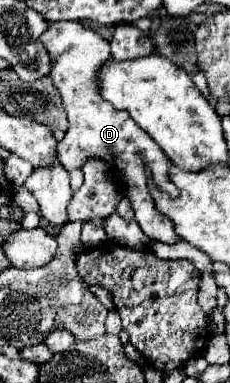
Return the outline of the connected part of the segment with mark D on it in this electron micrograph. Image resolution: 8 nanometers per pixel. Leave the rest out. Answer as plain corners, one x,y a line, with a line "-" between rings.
57,21
49,23
47,31
41,35
41,43
47,47
51,55
51,73
53,85
59,89
67,117
69,117
69,131
65,137
57,143
57,157
63,163
67,171
81,169
87,157
99,157
103,159
117,179
123,185
125,197
131,201
135,211
135,221
143,229
143,233
161,243
177,243
181,237
175,233
175,225
171,219
163,217
153,203
153,197
149,195
149,189
145,185
145,165
143,159
147,159
147,169
153,173
153,181
159,189
167,191
169,195
177,197
177,187
169,181
169,167
171,161
165,157
161,147
153,143
153,139
131,119
127,111
119,113
113,105
109,105
97,89
97,71
99,65
109,57
109,43
103,41
95,31
86,28
79,21

